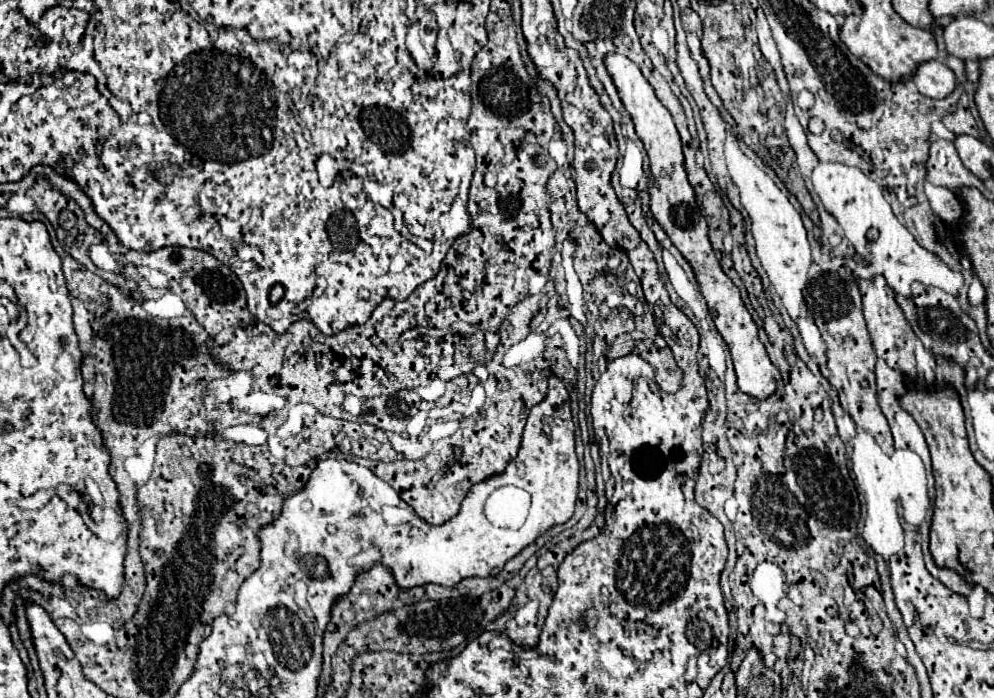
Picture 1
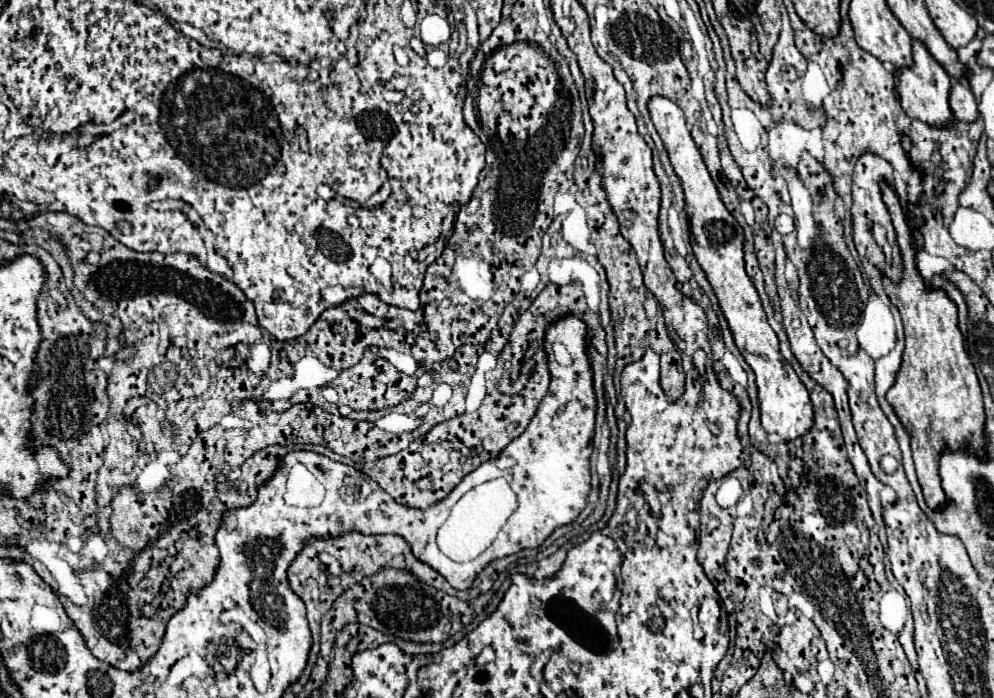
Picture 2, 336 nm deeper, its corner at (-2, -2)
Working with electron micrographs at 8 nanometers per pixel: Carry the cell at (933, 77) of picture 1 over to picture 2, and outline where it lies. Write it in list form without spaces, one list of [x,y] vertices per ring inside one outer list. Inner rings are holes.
[[[954,83],[952,85],[952,93],[950,93],[950,107],[952,113],[958,121],[964,123],[974,123],[978,119],[978,107],[976,107],[976,99],[972,95],[972,91],[962,85],[962,83]]]

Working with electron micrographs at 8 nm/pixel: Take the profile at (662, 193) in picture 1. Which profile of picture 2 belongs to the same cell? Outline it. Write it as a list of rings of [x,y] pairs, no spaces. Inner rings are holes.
[[[652,97],[648,103],[648,109],[650,109],[654,127],[668,149],[670,161],[674,165],[676,175],[680,177],[680,183],[686,195],[686,215],[688,215],[690,231],[694,239],[694,245],[692,245],[694,255],[720,301],[720,307],[732,329],[736,347],[740,349],[746,363],[756,373],[762,427],[768,433],[780,435],[782,441],[802,437],[806,435],[806,431],[810,431],[814,423],[810,395],[804,383],[800,381],[800,377],[796,375],[796,371],[792,369],[792,365],[786,365],[786,359],[778,349],[778,337],[766,321],[766,313],[762,309],[754,281],[744,269],[744,231],[734,219],[734,215],[722,203],[718,195],[718,187],[714,187],[714,181],[686,127],[682,109],[664,97]]]

